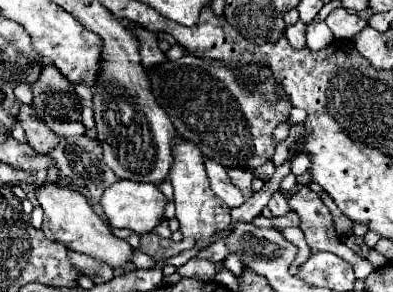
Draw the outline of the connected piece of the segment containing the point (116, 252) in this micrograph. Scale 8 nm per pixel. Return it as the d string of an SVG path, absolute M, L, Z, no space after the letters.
M47 184L47 186L37 188L37 200L45 212L45 220L43 220L41 228L49 240L57 240L69 250L75 250L75 252L87 254L95 260L101 260L101 262L109 264L113 270L127 270L135 250L131 248L129 242L117 238L109 230L109 226L91 210L91 206L89 206L87 198L83 198L83 194L79 194L75 190L67 190L57 184Z

